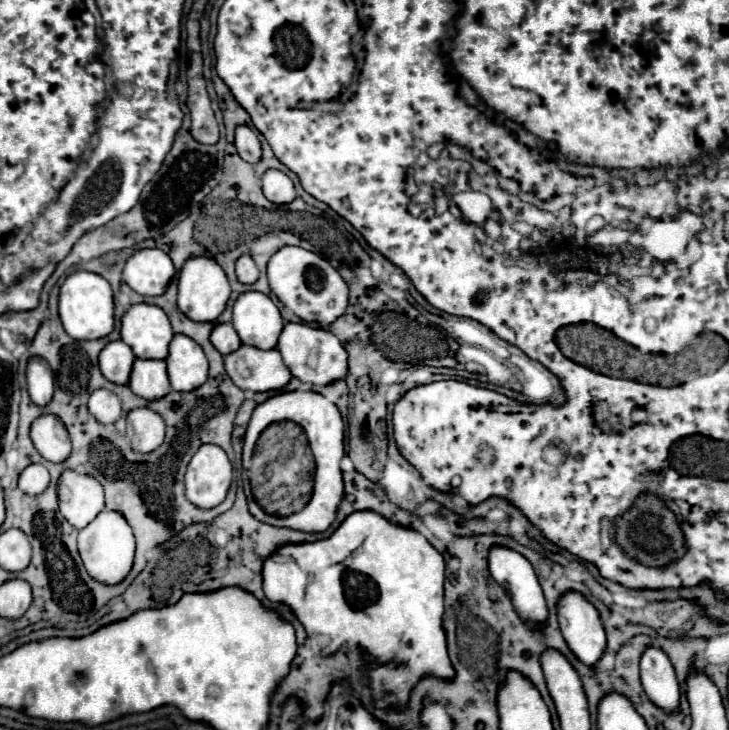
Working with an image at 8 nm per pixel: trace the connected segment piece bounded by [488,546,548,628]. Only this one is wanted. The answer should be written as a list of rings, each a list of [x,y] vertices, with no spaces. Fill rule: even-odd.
[[[492,546],[490,548],[490,556],[488,556],[488,568],[490,568],[492,578],[508,592],[508,596],[514,602],[514,608],[528,622],[528,626],[534,626],[534,628],[542,626],[546,622],[548,610],[546,610],[544,594],[542,594],[542,588],[538,584],[538,578],[534,574],[532,564],[516,550],[510,550],[506,546]]]

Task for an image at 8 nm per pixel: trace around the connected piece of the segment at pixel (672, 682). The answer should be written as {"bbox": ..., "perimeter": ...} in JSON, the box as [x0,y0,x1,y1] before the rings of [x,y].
{"bbox":[640,646,680,712],"perimeter":[[[648,646],[640,660],[640,678],[648,698],[662,710],[674,712],[678,708],[680,684],[676,680],[670,658],[662,648]]]}

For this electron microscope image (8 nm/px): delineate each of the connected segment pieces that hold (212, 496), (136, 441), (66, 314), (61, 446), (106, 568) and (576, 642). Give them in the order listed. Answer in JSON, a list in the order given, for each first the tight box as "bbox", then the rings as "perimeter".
[{"bbox":[186,444,232,508],"perimeter":[[[202,444],[192,456],[186,474],[186,496],[198,508],[214,508],[226,498],[232,482],[232,464],[216,444]]]},{"bbox":[126,408,164,452],"perimeter":[[[134,408],[128,412],[126,434],[136,452],[152,452],[164,440],[164,420],[150,408]]]},{"bbox":[58,270,114,340],"perimeter":[[[78,270],[70,274],[60,286],[58,312],[64,330],[76,340],[94,340],[110,334],[114,328],[114,302],[112,302],[112,288],[108,280],[86,270]]]},{"bbox":[30,414,70,462],"perimeter":[[[42,414],[30,426],[30,438],[36,450],[50,462],[62,462],[70,454],[70,436],[58,416]]]},{"bbox":[78,510,134,584],"perimeter":[[[102,510],[86,528],[78,534],[78,550],[82,556],[82,562],[92,578],[104,584],[116,584],[120,582],[132,568],[134,560],[134,532],[128,524],[128,520],[114,510]]]},{"bbox":[558,592,606,666],"perimeter":[[[566,592],[558,600],[558,622],[570,650],[588,666],[596,664],[606,646],[598,610],[580,592]]]}]

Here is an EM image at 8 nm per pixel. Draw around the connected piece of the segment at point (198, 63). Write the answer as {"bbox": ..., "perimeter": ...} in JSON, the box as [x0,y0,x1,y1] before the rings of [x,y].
{"bbox":[186,52,218,144],"perimeter":[[[193,52],[190,55],[190,66],[187,71],[188,98],[186,98],[186,104],[190,108],[190,118],[192,118],[190,134],[194,136],[194,140],[202,144],[216,144],[218,124],[210,108],[206,82],[202,76],[203,57],[201,53]]]}

